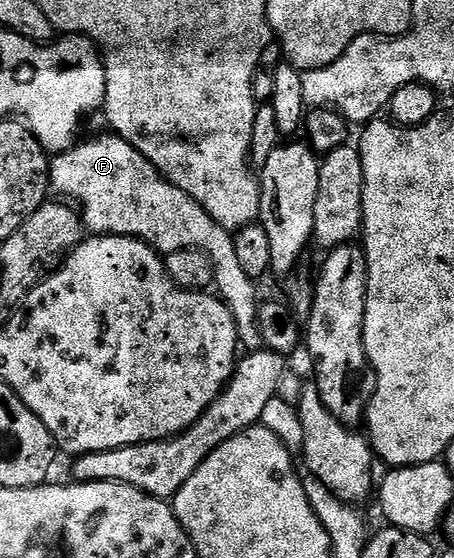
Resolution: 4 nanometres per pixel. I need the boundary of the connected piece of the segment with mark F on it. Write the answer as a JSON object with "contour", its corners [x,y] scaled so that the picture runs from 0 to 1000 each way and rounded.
{"contour":[[[253,240],[236,242],[121,274],[110,297],[112,342],[165,367],[196,418],[295,423],[355,455],[425,444],[465,461],[476,482],[474,522],[515,563],[531,618],[546,631],[575,629],[584,622],[568,577],[577,530],[564,525],[566,504],[542,491],[515,450],[513,418],[471,398],[434,358],[377,330],[286,254]]]}

